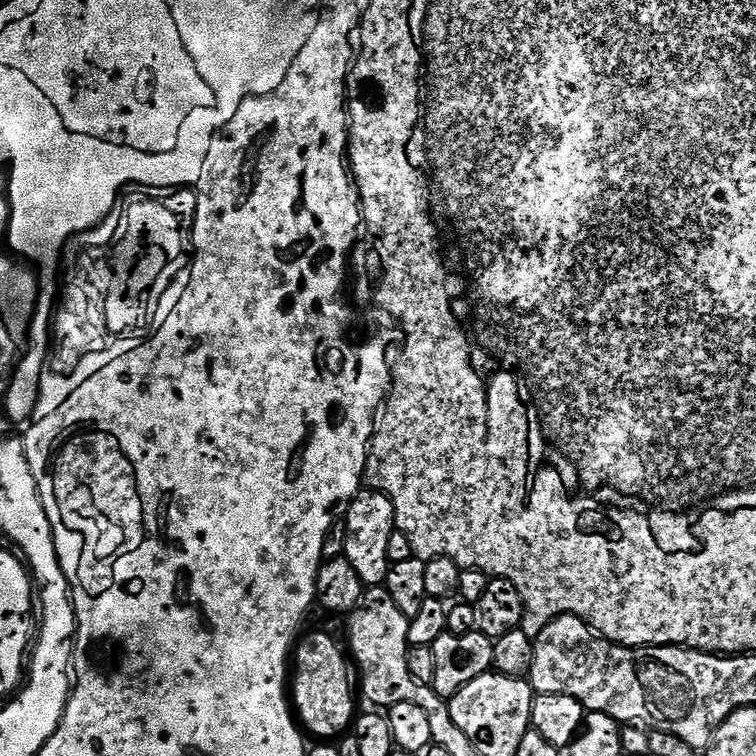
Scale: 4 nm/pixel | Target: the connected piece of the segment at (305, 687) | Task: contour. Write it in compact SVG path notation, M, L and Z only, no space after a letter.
M312 632L302 640L294 648L294 683L290 688L299 723L316 736L339 737L345 731L343 728L353 723L358 712L356 700L352 697L354 676L348 673L349 657L342 644L340 649L339 642L324 632Z

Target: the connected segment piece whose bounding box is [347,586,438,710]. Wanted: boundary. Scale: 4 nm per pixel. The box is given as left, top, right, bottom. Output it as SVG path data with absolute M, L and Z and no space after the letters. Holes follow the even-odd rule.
M372 586L359 608L352 609L348 620L348 644L351 659L360 667L358 680L364 683L364 696L369 705L380 710L393 708L398 702L414 702L418 706L431 709L438 700L435 692L426 684L420 684L408 665L408 619L398 606L388 598L388 589ZM352 647L352 652L351 648ZM377 704L377 705L376 705Z

